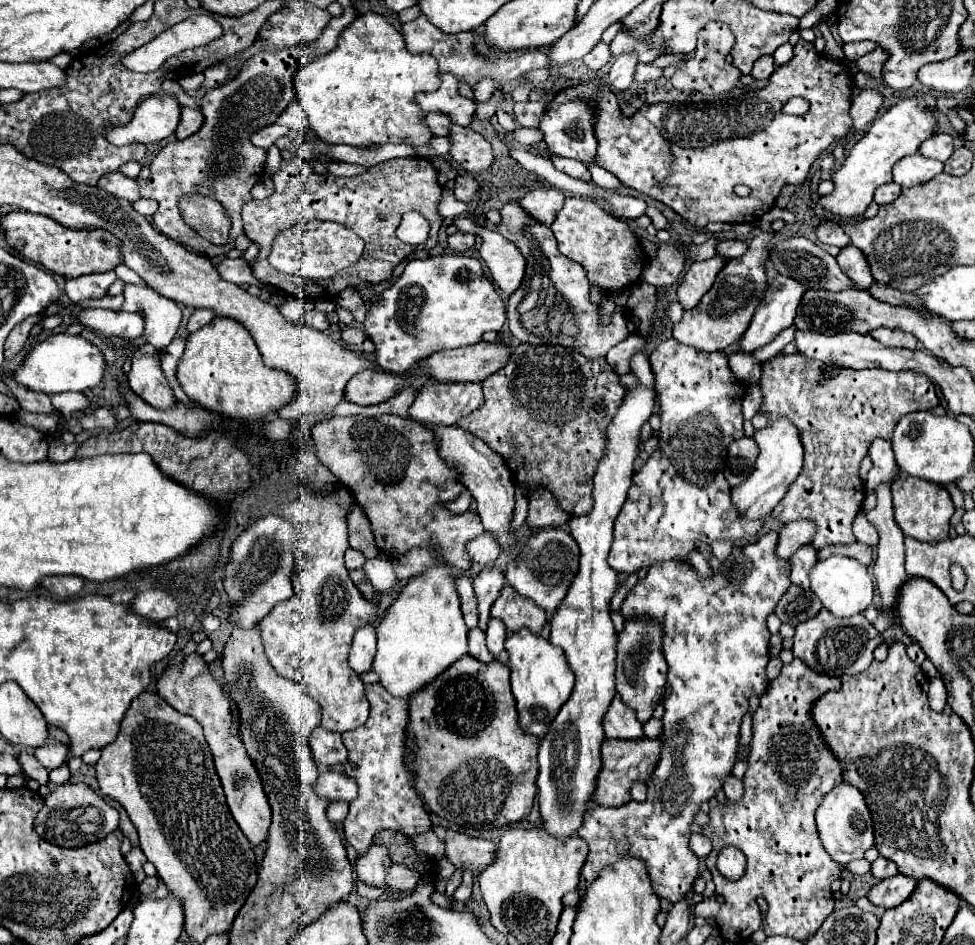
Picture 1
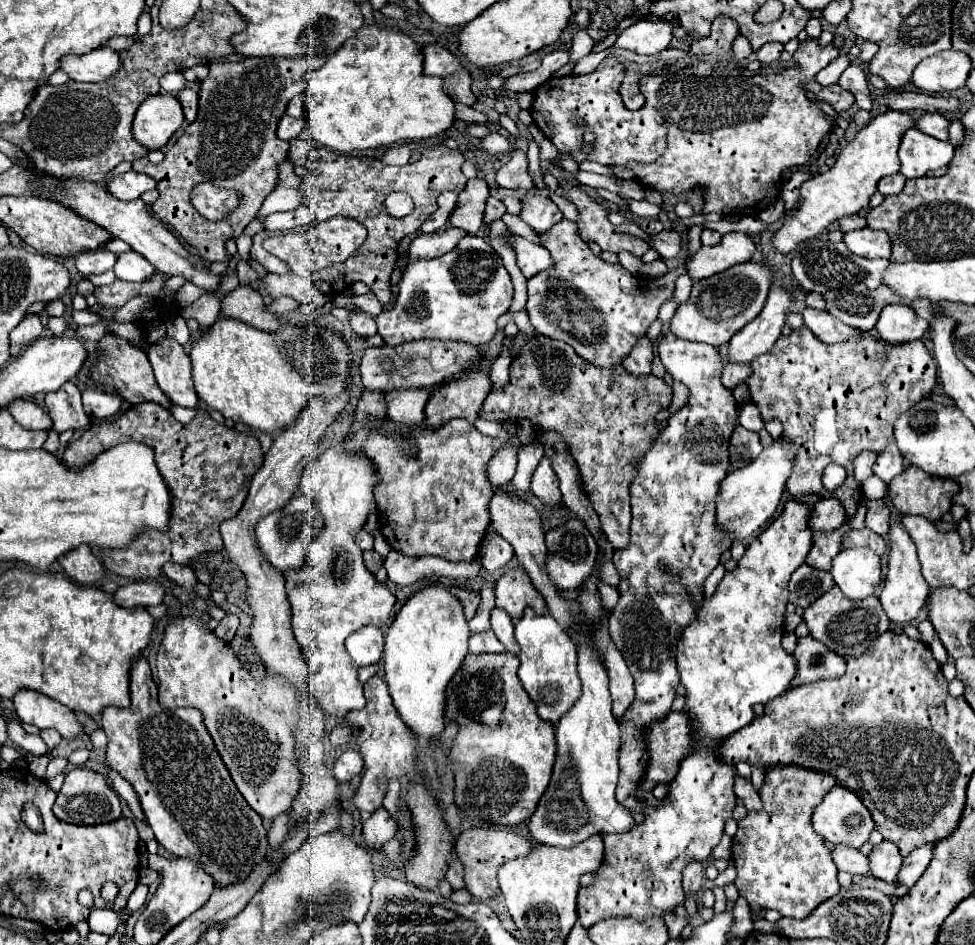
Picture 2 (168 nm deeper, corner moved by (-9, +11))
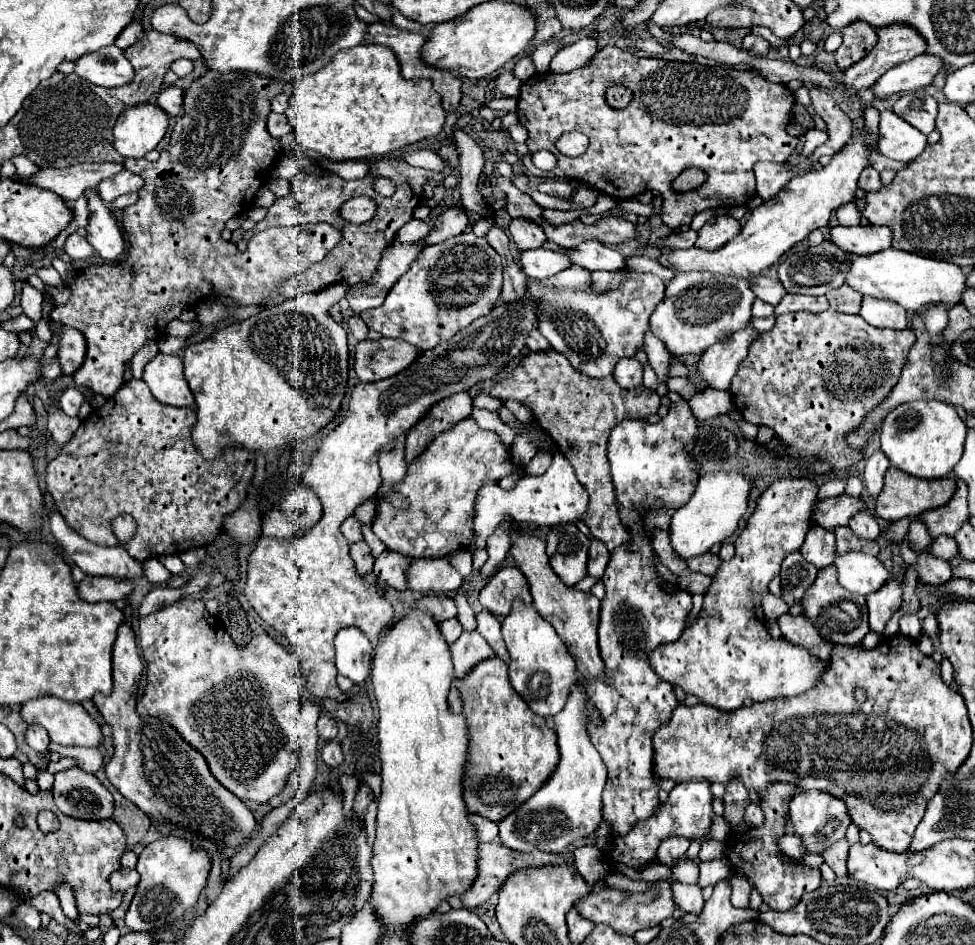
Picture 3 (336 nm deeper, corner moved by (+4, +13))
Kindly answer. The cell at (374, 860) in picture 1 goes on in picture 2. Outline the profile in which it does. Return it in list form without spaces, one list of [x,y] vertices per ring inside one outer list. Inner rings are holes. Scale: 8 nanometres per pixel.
[[[385,808],[375,810],[371,818],[363,822],[363,840],[371,852],[381,852],[383,850],[381,844],[395,838],[395,834],[397,834],[397,824],[393,822],[393,818]]]

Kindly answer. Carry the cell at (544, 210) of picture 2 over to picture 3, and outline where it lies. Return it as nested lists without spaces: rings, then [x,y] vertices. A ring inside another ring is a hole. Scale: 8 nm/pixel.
[[[512,220],[508,230],[510,230],[512,240],[516,242],[518,252],[540,248],[546,242],[540,226],[536,226],[534,222],[528,222],[528,220]]]

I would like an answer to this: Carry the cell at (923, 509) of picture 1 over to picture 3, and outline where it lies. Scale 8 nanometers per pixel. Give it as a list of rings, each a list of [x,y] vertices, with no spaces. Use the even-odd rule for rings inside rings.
[[[888,468],[888,474],[884,476],[884,490],[876,498],[876,514],[890,522],[896,522],[906,516],[918,516],[926,510],[944,506],[952,498],[954,490],[956,490],[956,480],[952,476],[938,478],[938,480],[922,480],[922,478],[904,474],[898,468]]]

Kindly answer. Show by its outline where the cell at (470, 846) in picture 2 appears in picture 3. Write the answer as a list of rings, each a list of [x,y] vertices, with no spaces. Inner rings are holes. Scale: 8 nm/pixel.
[[[490,842],[490,844],[480,844],[478,862],[480,862],[480,870],[478,870],[476,882],[472,884],[472,890],[468,890],[468,892],[464,892],[460,896],[466,910],[474,910],[480,904],[484,904],[492,894],[496,894],[500,890],[500,886],[504,884],[504,880],[510,874],[514,874],[518,870],[528,870],[528,868],[542,868],[542,866],[556,866],[556,864],[574,864],[574,856],[572,856],[572,852],[566,852],[566,854],[544,854],[544,852],[538,852],[538,850],[532,852],[532,854],[516,854],[514,850],[508,850],[506,846]]]

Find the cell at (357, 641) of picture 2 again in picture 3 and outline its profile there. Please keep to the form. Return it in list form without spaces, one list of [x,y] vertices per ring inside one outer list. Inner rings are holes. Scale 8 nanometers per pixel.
[[[344,628],[336,636],[336,666],[342,676],[360,684],[370,676],[374,648],[364,632]]]

